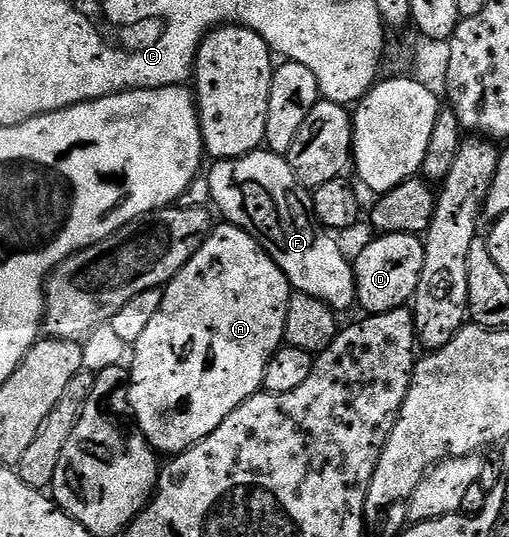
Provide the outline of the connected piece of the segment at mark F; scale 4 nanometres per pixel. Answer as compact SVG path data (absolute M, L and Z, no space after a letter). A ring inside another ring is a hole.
M261 149L251 151L241 159L222 159L211 164L212 172L208 175L208 191L216 202L223 218L233 227L240 227L263 249L272 260L282 269L288 278L288 285L293 292L318 297L325 305L337 313L348 311L357 306L356 302L356 272L353 264L340 252L336 244L337 236L323 228L314 218L310 202L309 188L303 187L283 155L275 155L273 151Z

